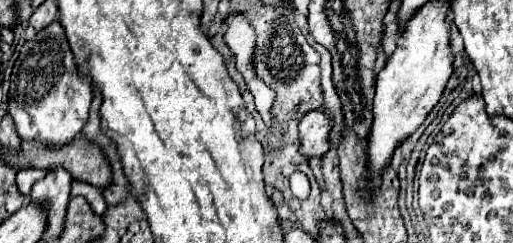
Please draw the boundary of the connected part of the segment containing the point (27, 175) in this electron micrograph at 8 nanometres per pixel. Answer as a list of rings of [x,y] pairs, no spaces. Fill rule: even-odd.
[[[26,168],[26,170],[20,170],[16,174],[16,186],[18,186],[18,192],[28,196],[30,194],[30,188],[36,180],[44,178],[46,176],[46,170],[36,170],[36,168]]]

